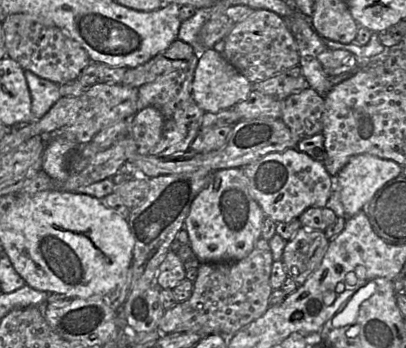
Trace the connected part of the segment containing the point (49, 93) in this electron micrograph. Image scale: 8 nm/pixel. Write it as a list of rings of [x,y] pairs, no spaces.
[[[28,70],[25,71],[25,77],[31,94],[32,115],[39,120],[64,96],[56,83],[40,78]]]

